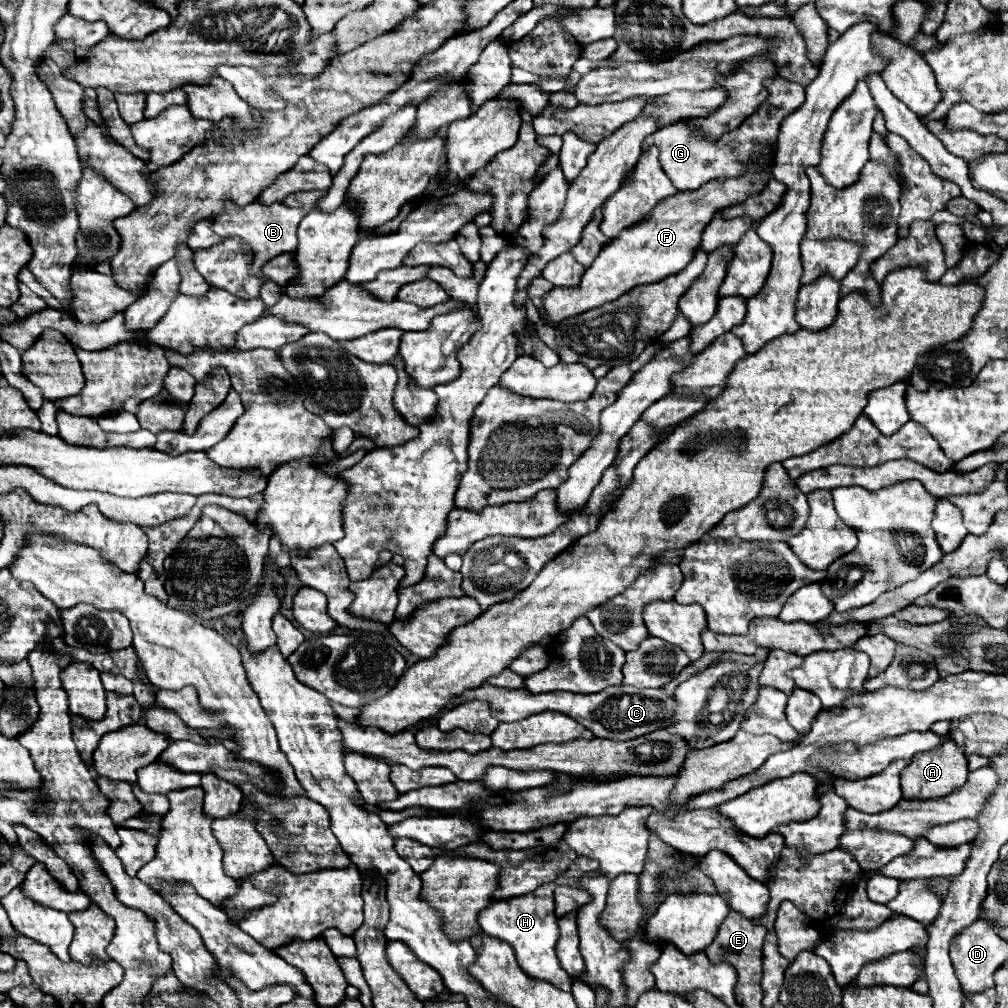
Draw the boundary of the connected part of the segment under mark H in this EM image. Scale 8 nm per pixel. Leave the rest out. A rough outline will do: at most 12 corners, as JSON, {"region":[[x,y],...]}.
{"region":[[578,856],[530,894],[490,902],[480,928],[508,942],[520,968],[560,990],[554,888],[580,888],[598,860]]}

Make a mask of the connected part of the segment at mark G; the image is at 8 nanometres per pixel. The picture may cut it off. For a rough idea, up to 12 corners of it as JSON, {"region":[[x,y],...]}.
{"region":[[766,80],[766,102],[740,128],[710,142],[684,122],[644,142],[678,192],[740,176],[804,86]]}

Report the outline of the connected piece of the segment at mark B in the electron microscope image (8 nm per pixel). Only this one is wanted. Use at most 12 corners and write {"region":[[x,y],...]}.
{"region":[[226,202],[212,230],[264,260],[294,252],[302,212],[282,202]]}

